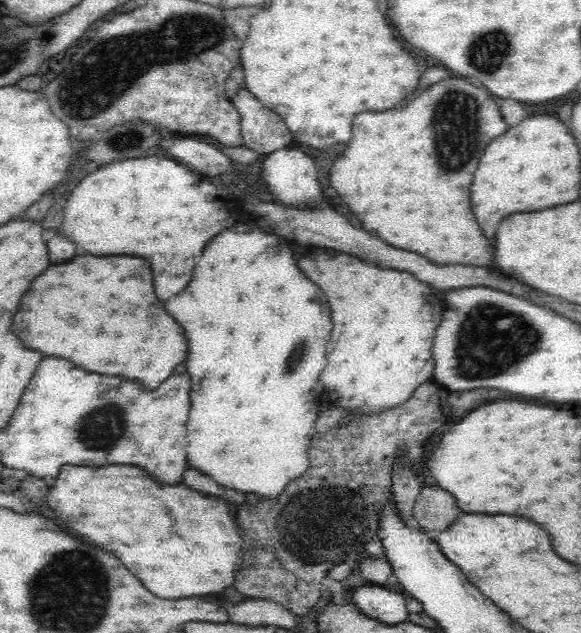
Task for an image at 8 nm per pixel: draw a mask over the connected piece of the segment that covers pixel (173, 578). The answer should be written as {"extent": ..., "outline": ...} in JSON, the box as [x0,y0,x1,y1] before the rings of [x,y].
{"extent":[48,466,242,598],"outline":[[[62,466],[60,474],[56,478],[56,484],[50,488],[48,492],[48,506],[80,536],[94,540],[98,546],[102,546],[104,550],[112,552],[114,556],[118,556],[126,568],[142,580],[142,584],[156,594],[158,598],[190,598],[190,596],[204,596],[210,592],[220,592],[224,588],[228,588],[236,576],[236,566],[242,558],[242,538],[238,536],[238,530],[234,526],[234,520],[228,514],[228,506],[224,500],[220,498],[206,498],[186,486],[168,486],[162,484],[160,480],[156,480],[152,474],[148,474],[146,470],[138,468],[138,466],[102,466],[102,468],[84,468],[84,466]]]}

